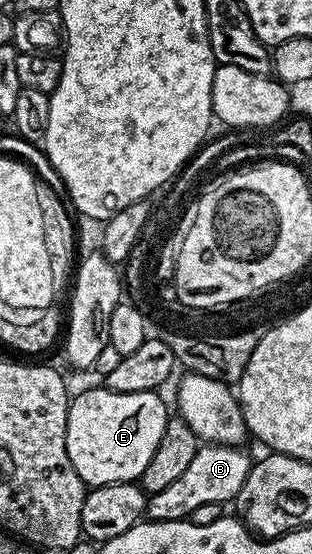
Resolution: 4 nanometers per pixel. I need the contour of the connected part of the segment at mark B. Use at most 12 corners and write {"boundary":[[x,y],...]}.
{"boundary":[[201,444],[185,473],[149,496],[147,520],[183,521],[235,502],[253,458]]}

